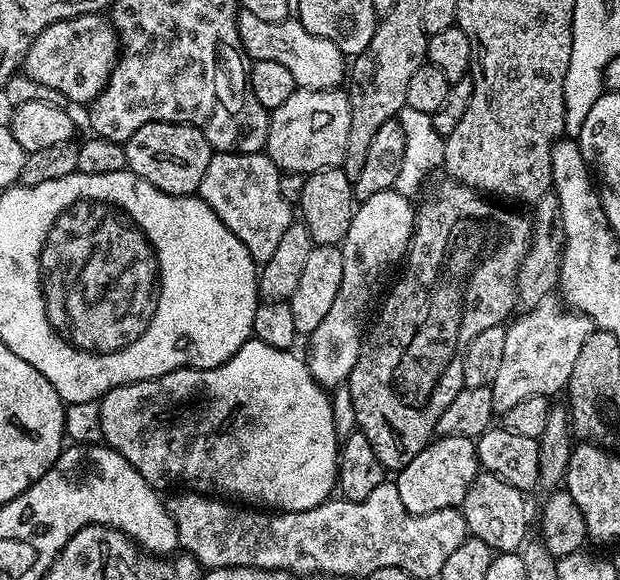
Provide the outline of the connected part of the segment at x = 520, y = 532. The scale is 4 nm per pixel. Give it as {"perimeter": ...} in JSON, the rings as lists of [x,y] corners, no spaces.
{"perimeter":[[[488,472],[478,473],[477,478],[467,488],[467,496],[461,501],[460,511],[465,518],[466,531],[472,537],[483,540],[497,554],[512,554],[520,551],[527,541],[525,533],[529,530],[529,510],[525,507],[526,495],[519,488],[515,488],[507,480],[503,480],[498,474]]]}

